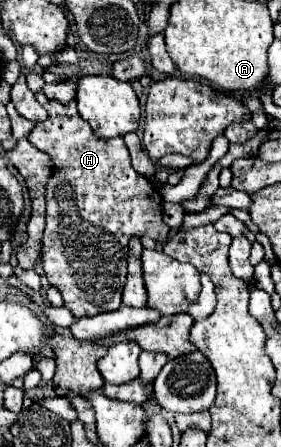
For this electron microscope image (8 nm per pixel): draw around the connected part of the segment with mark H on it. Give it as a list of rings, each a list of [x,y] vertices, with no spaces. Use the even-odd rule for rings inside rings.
[[[49,101],[45,105],[49,119],[37,123],[29,133],[29,141],[53,161],[51,177],[47,179],[47,223],[41,241],[41,263],[49,279],[49,285],[57,287],[63,295],[65,307],[75,317],[93,317],[103,311],[115,311],[121,307],[121,293],[127,277],[127,243],[131,237],[151,237],[153,241],[165,241],[171,233],[163,221],[163,199],[159,189],[131,167],[129,151],[123,139],[99,139],[91,125],[77,113],[75,101],[61,105]]]

